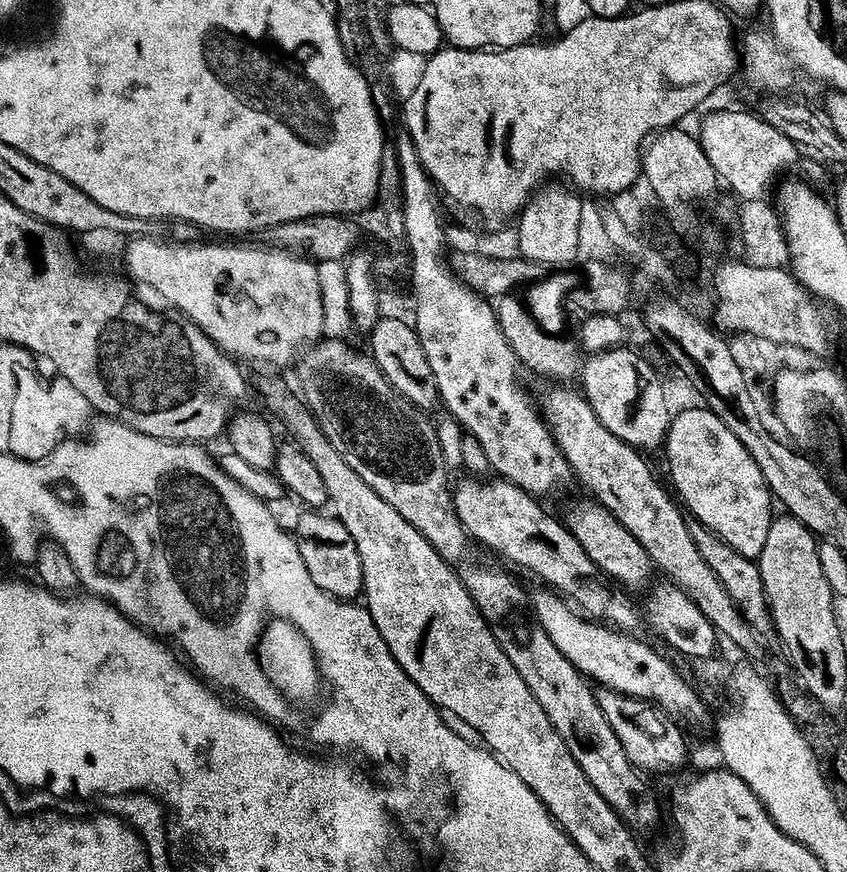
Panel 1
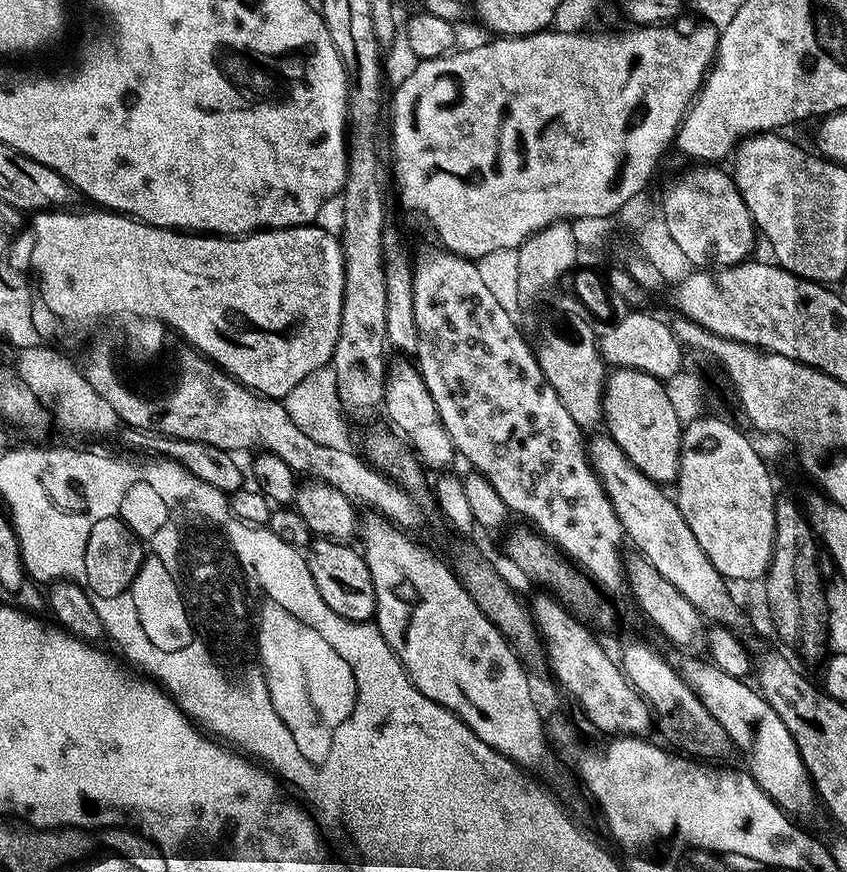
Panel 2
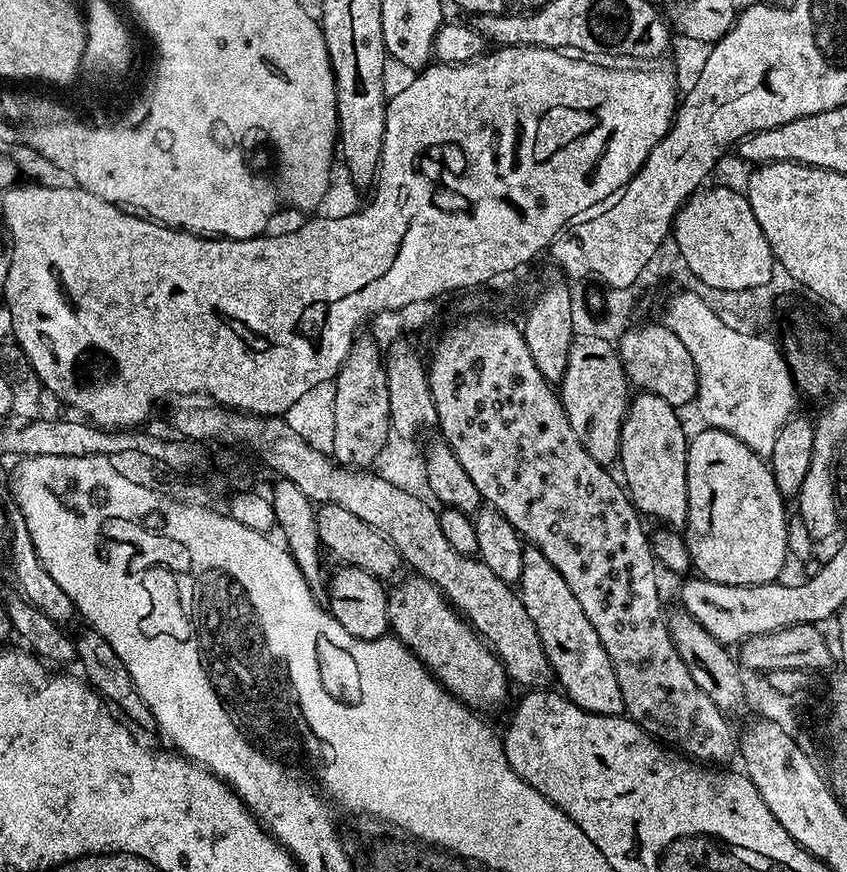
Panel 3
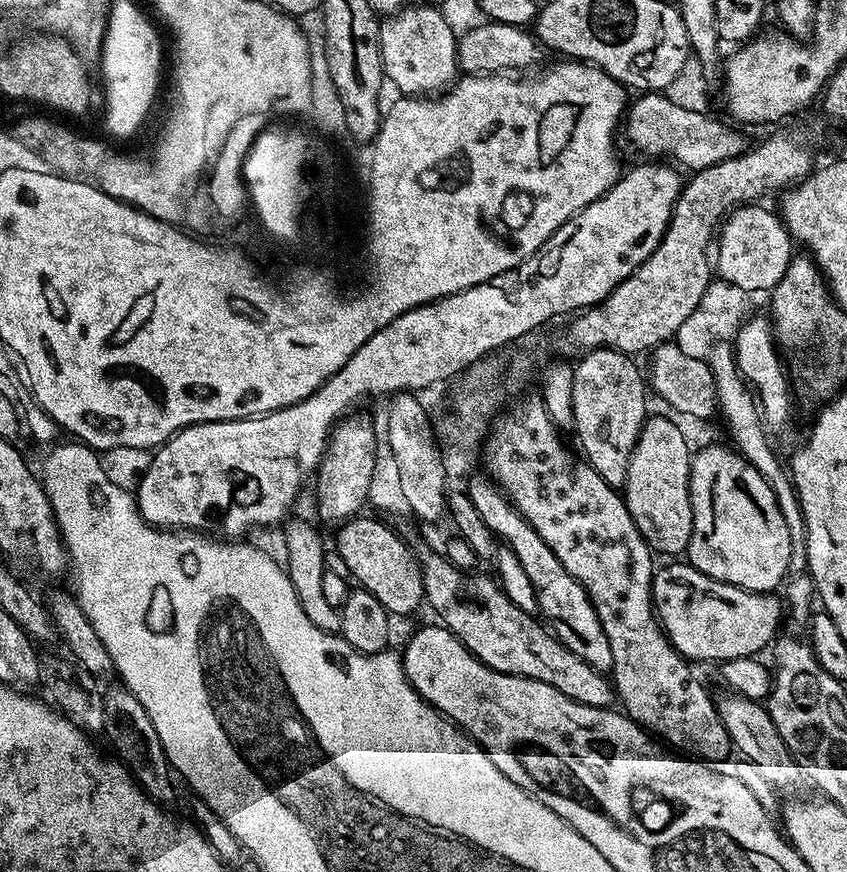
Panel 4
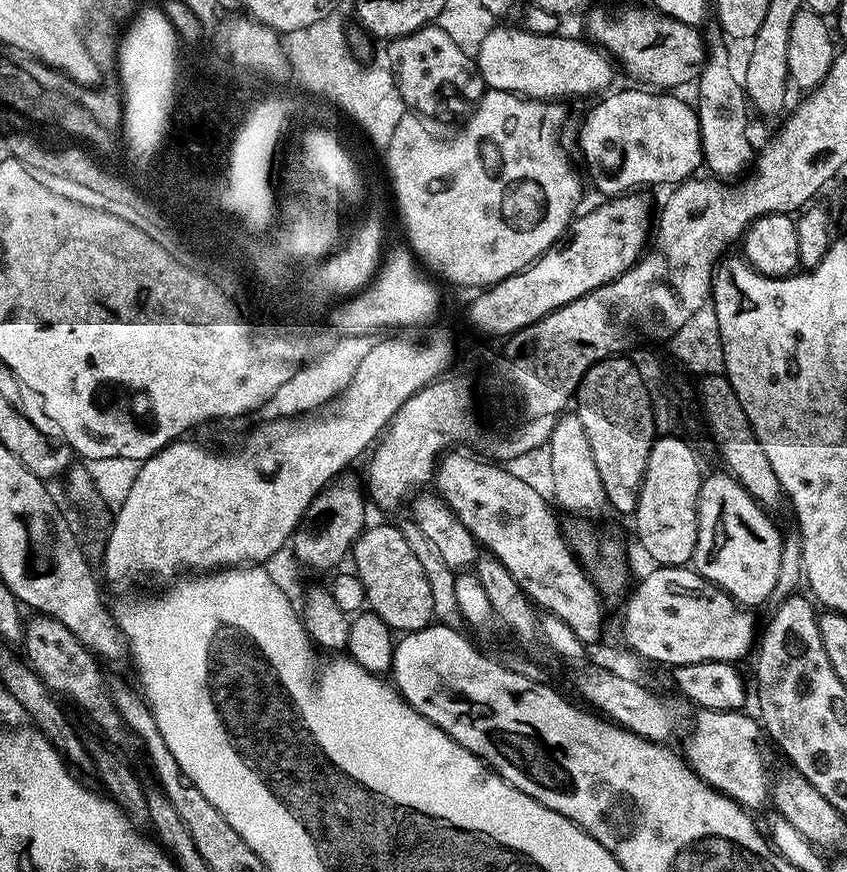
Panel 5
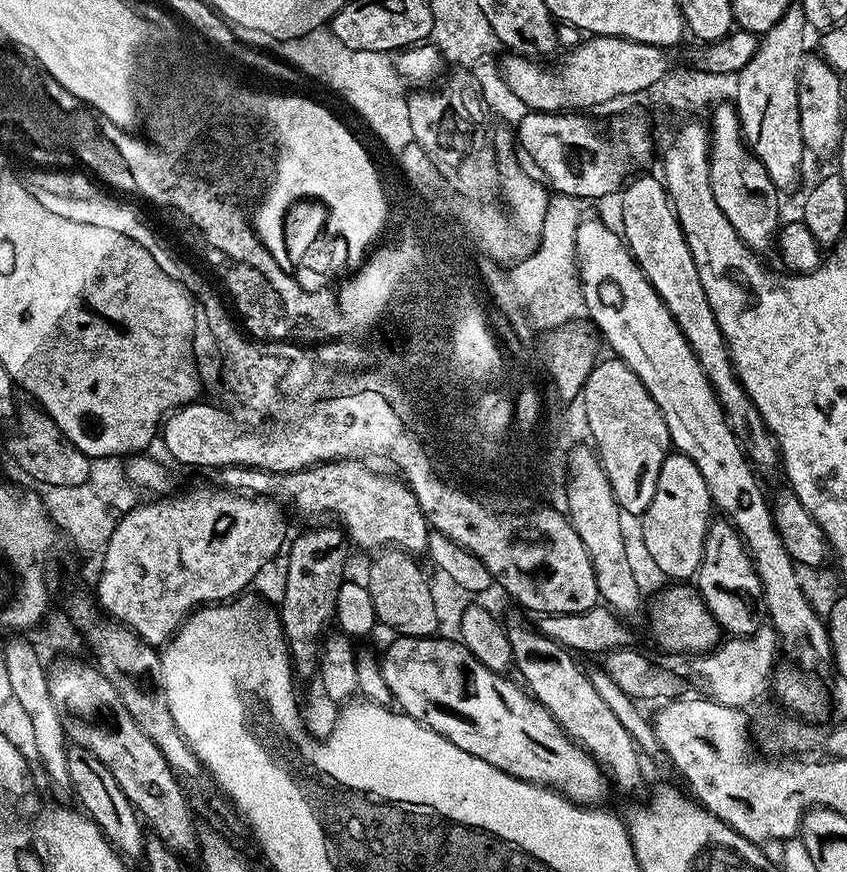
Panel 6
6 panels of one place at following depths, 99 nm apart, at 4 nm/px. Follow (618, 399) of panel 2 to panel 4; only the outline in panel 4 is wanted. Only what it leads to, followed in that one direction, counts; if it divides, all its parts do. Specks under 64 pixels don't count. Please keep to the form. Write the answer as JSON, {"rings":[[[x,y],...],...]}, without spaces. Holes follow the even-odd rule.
{"rings":[[[649,415],[638,434],[638,442],[630,454],[630,466],[626,474],[622,495],[630,514],[634,518],[634,526],[638,526],[642,538],[653,553],[660,555],[661,552],[664,556],[672,556],[668,558],[679,557],[676,556],[679,552],[680,555],[687,553],[690,534],[692,533],[692,503],[688,489],[691,469],[690,453],[678,427],[673,424],[670,418]]]}

